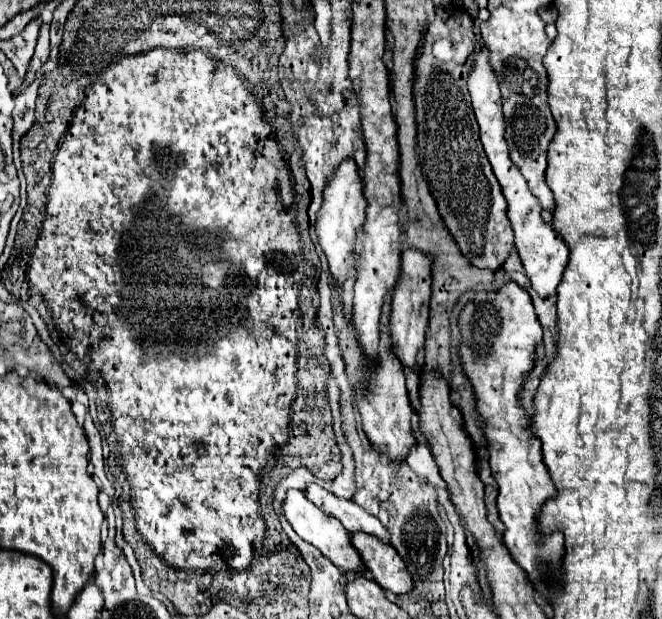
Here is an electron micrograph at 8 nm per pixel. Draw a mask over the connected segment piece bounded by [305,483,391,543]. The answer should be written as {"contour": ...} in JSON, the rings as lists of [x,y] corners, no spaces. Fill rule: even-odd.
{"contour":[[[311,483],[311,485],[307,487],[305,495],[307,495],[319,509],[323,509],[327,515],[339,519],[341,525],[343,525],[349,533],[363,531],[363,533],[375,535],[375,537],[381,539],[383,543],[389,543],[389,541],[391,541],[389,531],[377,521],[377,517],[373,517],[373,515],[369,515],[367,511],[363,511],[355,501],[339,499],[339,497],[335,497],[333,493],[329,493],[327,489],[323,489],[321,485],[317,485],[317,483]]]}

